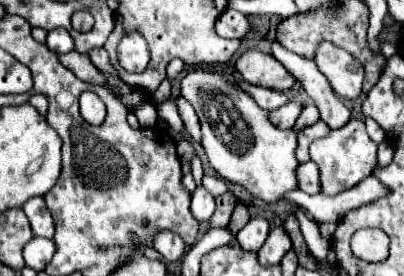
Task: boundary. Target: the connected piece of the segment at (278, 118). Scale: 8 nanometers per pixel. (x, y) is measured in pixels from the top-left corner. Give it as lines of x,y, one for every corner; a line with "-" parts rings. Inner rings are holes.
290,101
290,103
282,105
280,109
272,111
272,113
270,113
270,121
272,121
278,129
292,129
294,123
296,123
296,119
300,117
300,113
302,113
302,105

